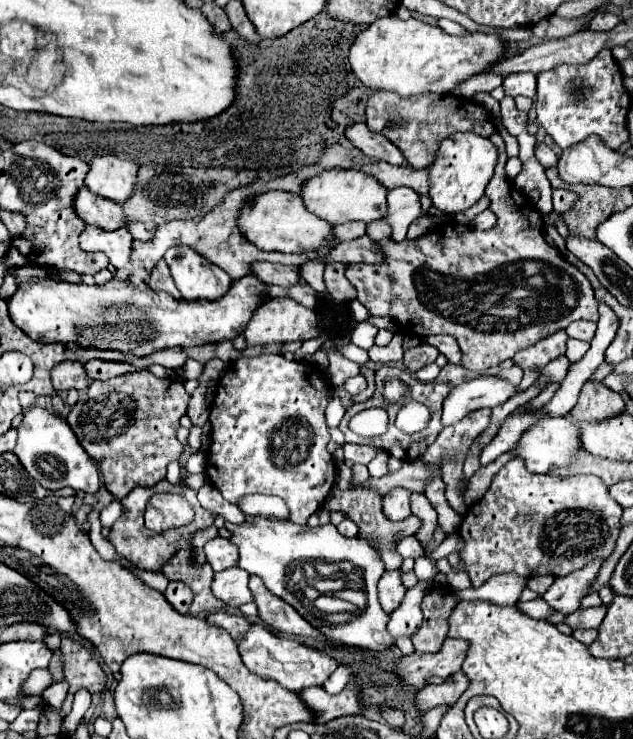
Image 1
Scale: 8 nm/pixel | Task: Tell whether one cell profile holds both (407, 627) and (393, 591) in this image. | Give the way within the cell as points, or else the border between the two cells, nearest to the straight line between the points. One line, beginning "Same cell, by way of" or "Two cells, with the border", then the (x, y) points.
Two cells, with the border (388, 614), (401, 604), (401, 601), (405, 596), (406, 590)

